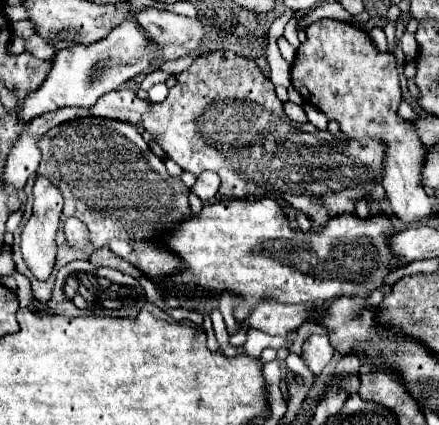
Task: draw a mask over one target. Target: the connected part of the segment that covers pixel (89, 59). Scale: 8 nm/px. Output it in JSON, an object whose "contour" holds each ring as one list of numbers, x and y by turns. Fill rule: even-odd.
{"contour":[[123,21,97,43,73,45,59,51,43,85,37,91,29,93,19,105,17,119,21,123,29,123,37,115,45,115,61,107,91,107,101,95,119,89,125,81,147,71,157,57,159,49,147,39,145,31,141,31,141,27,133,21]]}

